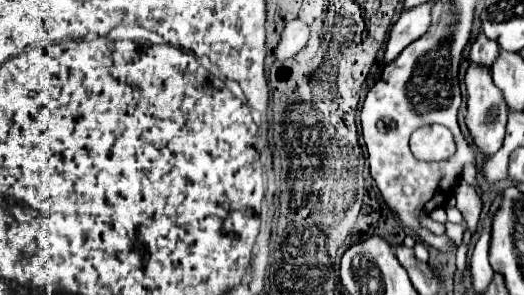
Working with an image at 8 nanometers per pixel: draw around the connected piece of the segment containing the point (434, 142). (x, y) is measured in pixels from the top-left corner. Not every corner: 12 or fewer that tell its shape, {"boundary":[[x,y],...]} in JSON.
{"boundary":[[423,125],[411,135],[411,153],[441,161],[453,151],[443,125]]}

